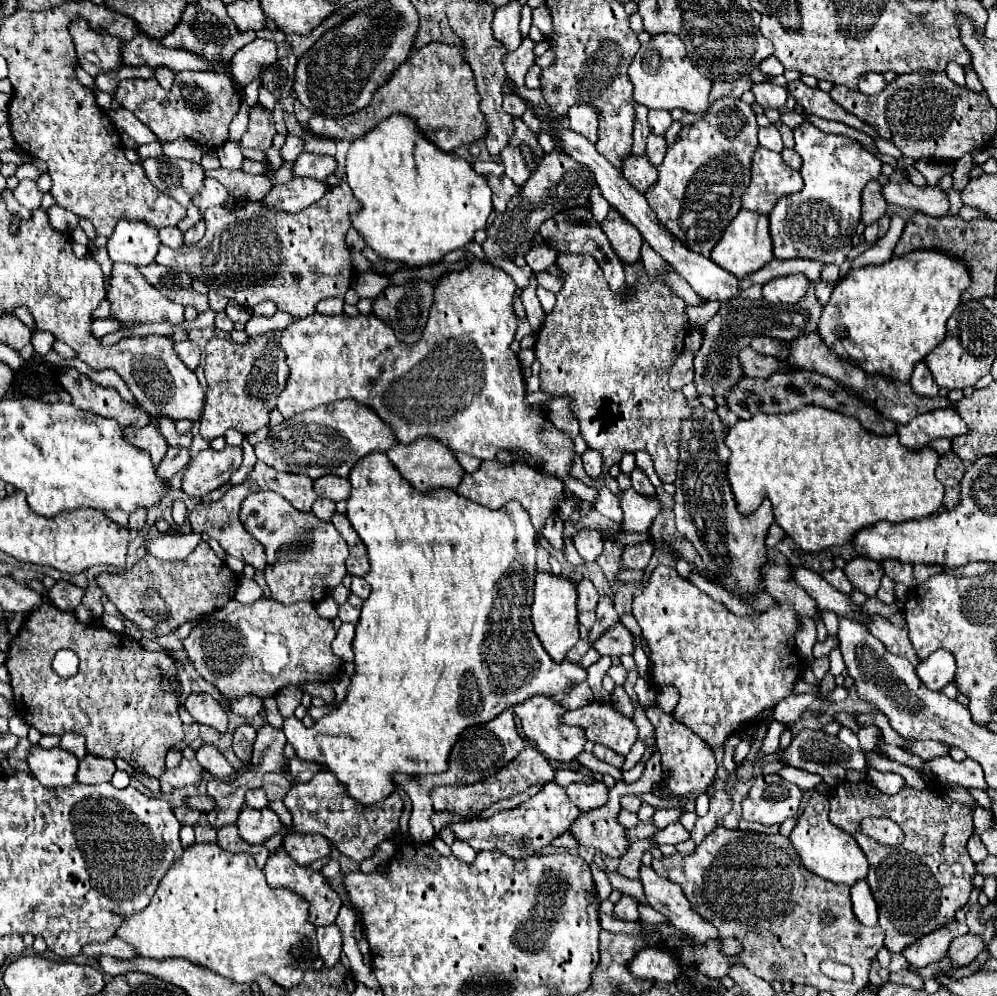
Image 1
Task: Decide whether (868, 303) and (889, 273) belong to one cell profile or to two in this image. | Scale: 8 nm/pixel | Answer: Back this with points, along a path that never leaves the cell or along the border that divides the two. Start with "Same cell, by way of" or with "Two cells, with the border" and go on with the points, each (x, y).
Same cell, by way of (873, 285)

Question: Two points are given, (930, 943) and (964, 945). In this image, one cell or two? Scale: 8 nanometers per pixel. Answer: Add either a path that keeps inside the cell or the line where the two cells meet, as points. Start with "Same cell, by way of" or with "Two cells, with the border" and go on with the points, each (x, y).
Two cells, with the border (948, 957), (947, 952), (953, 940), (969, 933)

